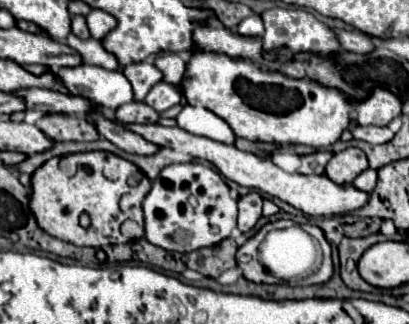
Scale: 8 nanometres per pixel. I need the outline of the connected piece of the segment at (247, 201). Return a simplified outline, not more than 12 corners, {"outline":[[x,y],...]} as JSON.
{"outline":[[252,190],[238,200],[238,228],[252,230],[262,216],[262,196]]}

